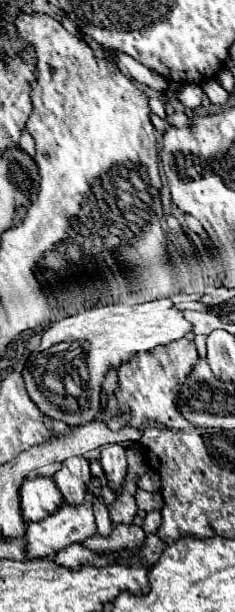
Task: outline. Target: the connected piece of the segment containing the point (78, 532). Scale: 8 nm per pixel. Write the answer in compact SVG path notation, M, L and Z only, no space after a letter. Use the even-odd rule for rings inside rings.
M105 476L101 480L95 480L95 478L91 480L87 502L83 506L79 506L79 508L75 508L75 506L61 506L55 514L51 514L43 522L29 522L27 530L25 530L25 536L23 536L23 540L25 540L25 556L29 560L35 560L35 558L53 558L59 550L67 548L69 544L83 542L85 538L95 536L97 528L95 528L95 518L93 518L93 494L101 492L103 484L107 484Z

